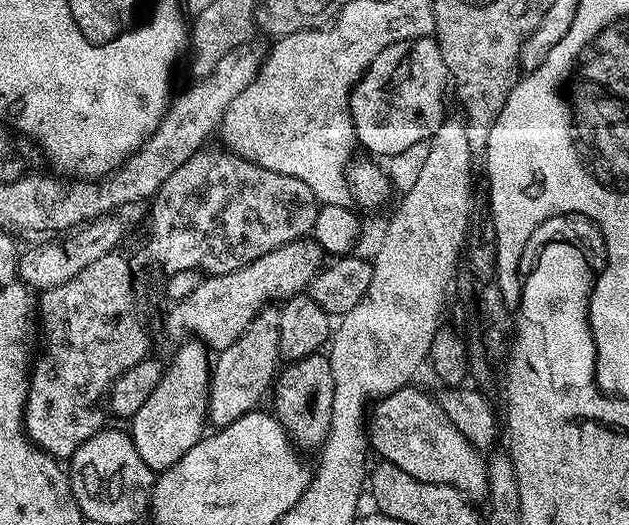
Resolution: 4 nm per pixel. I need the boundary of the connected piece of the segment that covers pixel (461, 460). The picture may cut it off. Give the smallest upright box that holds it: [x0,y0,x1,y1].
[367,386,487,494]

